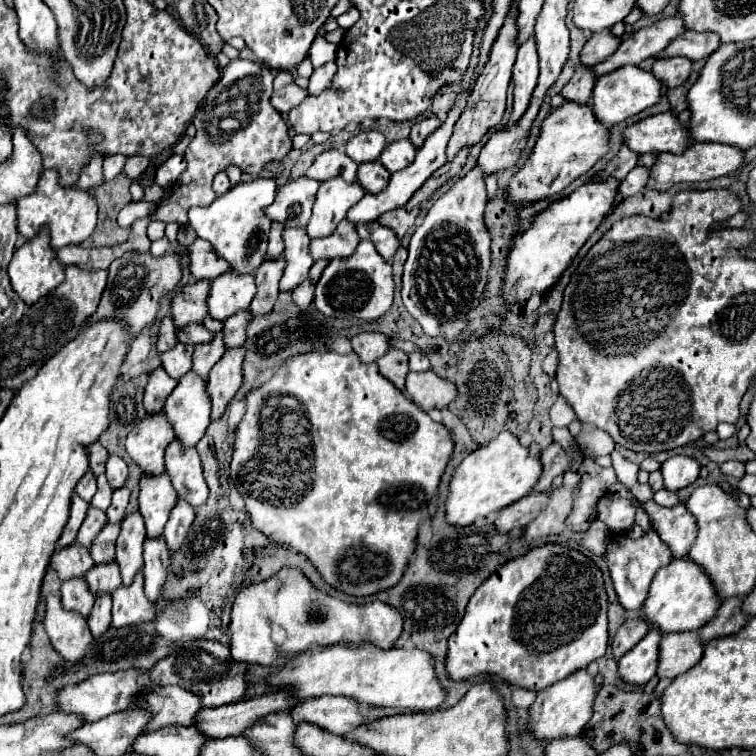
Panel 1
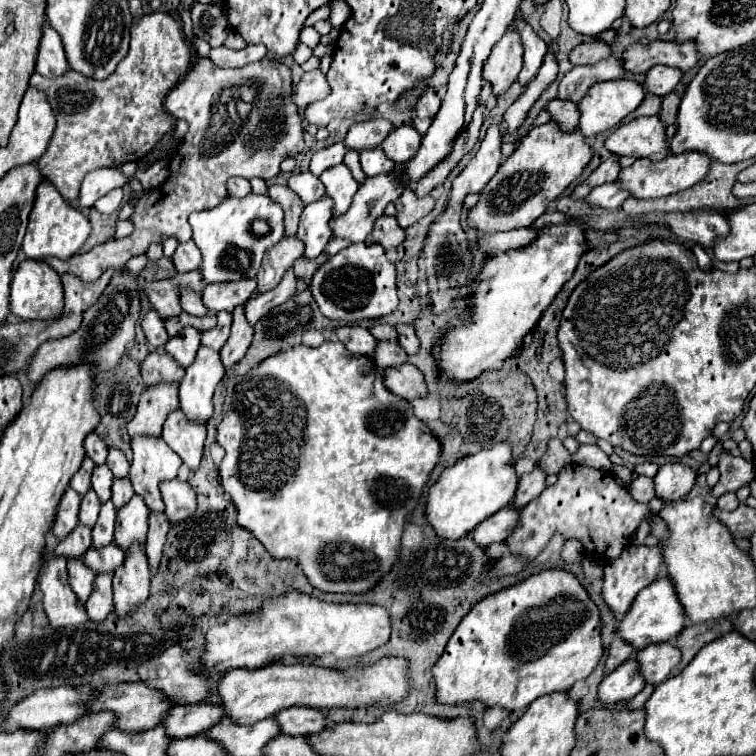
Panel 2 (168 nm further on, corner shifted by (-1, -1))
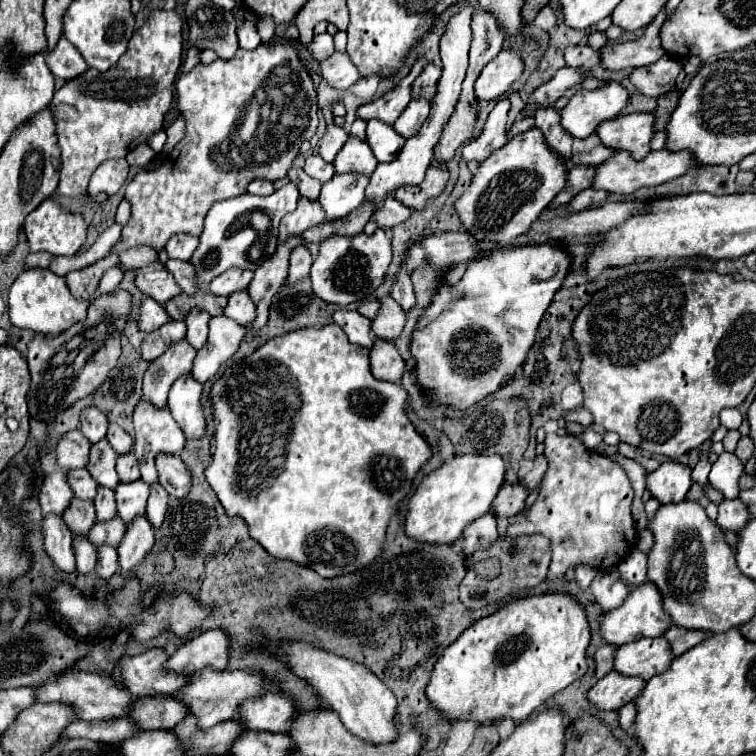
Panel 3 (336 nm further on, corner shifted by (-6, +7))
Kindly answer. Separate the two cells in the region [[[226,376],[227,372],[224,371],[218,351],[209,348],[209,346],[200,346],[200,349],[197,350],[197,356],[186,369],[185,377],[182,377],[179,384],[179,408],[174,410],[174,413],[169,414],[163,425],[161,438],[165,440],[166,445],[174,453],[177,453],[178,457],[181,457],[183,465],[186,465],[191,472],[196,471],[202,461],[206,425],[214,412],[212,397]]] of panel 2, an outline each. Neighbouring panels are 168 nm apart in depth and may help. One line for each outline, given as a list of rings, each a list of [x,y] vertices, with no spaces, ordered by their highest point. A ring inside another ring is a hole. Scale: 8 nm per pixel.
[[[200,346],[178,388],[178,409],[183,411],[188,421],[194,425],[207,425],[214,412],[214,391],[226,376],[218,351]]]
[[[181,409],[169,414],[163,425],[161,438],[191,472],[199,468],[204,454],[206,425],[194,425]]]

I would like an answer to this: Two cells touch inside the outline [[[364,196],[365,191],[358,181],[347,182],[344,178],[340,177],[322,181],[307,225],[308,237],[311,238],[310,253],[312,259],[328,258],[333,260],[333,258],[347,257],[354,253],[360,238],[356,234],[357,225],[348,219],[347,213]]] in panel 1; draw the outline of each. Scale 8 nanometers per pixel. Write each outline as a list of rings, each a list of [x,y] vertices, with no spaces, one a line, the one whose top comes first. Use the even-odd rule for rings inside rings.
[[[344,178],[323,180],[316,194],[312,214],[308,221],[308,237],[330,236],[336,225],[365,196],[358,181],[347,182]]]
[[[344,217],[336,225],[330,236],[317,237],[310,241],[310,253],[312,259],[319,260],[336,257],[347,257],[354,253],[358,247],[360,238],[356,234],[356,226],[348,217]]]

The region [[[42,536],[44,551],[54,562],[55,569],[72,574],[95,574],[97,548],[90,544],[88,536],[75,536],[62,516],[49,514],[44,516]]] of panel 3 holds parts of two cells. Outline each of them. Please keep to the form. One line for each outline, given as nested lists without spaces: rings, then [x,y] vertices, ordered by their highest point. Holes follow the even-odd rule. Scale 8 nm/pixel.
[[[49,514],[44,516],[42,536],[44,551],[54,562],[55,569],[72,574],[77,572],[74,550],[72,550],[73,536],[62,516]]]
[[[73,536],[72,550],[75,555],[77,572],[84,575],[95,574],[97,565],[97,548],[90,544],[88,536]]]

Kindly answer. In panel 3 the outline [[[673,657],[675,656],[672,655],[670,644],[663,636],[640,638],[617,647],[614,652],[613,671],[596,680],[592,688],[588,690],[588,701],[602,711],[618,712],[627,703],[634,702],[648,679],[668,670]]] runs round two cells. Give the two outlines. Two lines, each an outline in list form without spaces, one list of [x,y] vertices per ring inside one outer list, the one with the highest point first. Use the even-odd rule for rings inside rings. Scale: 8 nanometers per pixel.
[[[663,636],[640,638],[617,647],[614,652],[613,670],[620,675],[648,679],[668,670],[674,655]]]
[[[613,670],[596,680],[588,690],[587,698],[602,711],[618,712],[627,703],[634,702],[644,685],[645,681],[639,677],[620,675]]]

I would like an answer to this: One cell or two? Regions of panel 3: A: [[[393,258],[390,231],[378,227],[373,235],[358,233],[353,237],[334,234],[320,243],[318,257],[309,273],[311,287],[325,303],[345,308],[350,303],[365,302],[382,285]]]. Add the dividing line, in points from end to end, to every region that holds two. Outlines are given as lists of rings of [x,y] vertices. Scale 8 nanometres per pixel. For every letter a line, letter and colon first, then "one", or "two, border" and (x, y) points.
A: one

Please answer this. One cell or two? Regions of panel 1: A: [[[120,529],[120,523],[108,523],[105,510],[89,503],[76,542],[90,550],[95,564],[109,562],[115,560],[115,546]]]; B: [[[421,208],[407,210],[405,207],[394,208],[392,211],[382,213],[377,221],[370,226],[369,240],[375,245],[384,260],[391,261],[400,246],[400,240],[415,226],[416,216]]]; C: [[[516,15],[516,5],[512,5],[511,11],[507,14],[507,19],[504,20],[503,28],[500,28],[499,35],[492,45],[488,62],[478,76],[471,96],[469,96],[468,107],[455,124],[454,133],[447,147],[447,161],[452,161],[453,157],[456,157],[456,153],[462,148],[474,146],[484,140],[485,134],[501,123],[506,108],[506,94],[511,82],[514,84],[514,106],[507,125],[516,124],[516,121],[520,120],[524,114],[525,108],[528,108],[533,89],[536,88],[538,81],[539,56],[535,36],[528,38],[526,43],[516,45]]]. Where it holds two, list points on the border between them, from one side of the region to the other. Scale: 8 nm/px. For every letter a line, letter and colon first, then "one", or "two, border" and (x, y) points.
A: two, border (107, 523), (92, 540), (90, 548)
B: two, border (377, 222), (389, 227), (400, 239)
C: two, border (519, 45), (511, 70), (511, 81)

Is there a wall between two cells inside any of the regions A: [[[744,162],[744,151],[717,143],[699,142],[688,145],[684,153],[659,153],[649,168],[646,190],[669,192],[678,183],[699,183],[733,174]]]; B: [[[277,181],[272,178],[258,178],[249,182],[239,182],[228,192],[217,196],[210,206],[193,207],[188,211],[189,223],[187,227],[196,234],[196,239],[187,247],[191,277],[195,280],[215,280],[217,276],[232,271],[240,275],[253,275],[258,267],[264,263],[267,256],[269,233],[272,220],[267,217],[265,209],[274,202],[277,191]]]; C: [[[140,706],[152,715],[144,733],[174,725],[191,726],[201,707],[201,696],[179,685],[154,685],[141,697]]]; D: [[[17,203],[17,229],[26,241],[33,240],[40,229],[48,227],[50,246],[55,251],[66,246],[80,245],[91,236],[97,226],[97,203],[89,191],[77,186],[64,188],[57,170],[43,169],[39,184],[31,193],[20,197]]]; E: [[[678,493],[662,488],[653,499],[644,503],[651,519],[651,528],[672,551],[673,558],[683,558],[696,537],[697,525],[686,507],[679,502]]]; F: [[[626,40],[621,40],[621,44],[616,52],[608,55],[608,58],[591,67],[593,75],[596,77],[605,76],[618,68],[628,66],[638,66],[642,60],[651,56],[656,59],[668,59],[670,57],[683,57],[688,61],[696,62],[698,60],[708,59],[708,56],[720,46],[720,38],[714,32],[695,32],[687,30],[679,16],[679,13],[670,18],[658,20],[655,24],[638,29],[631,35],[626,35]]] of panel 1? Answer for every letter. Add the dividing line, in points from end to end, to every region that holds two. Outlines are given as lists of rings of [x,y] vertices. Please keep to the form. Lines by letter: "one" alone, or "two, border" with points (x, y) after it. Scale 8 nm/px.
A: one
B: two, border (197, 237), (203, 238), (231, 270)
C: one
D: one
E: two, border (653, 498), (658, 504), (664, 506), (677, 503)
F: two, border (684, 28), (669, 42), (655, 57)

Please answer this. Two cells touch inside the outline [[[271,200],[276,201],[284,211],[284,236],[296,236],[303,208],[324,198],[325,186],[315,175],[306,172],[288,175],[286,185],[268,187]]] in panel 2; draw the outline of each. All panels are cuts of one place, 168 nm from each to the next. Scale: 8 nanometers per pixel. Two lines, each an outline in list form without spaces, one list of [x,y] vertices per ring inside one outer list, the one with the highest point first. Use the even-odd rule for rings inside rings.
[[[310,170],[288,175],[286,186],[297,194],[303,206],[319,201],[325,195],[325,186],[318,177],[310,173]]]
[[[272,185],[268,187],[268,194],[271,200],[276,201],[284,211],[284,236],[296,236],[299,219],[303,212],[303,204],[286,185]]]

